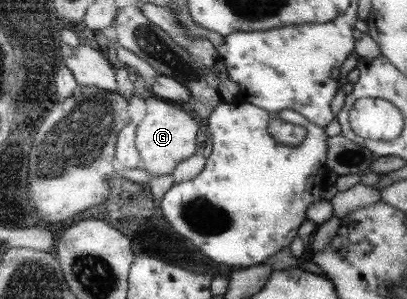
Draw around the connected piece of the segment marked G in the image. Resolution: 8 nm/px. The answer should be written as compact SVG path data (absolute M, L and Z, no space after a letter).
M150 97L145 100L147 111L144 119L136 129L136 145L141 155L141 167L146 169L150 176L162 176L173 174L174 169L190 158L196 152L196 134L200 130L200 124L196 120L190 120L190 114L184 112L184 108L174 108L172 104L166 104L158 97Z

